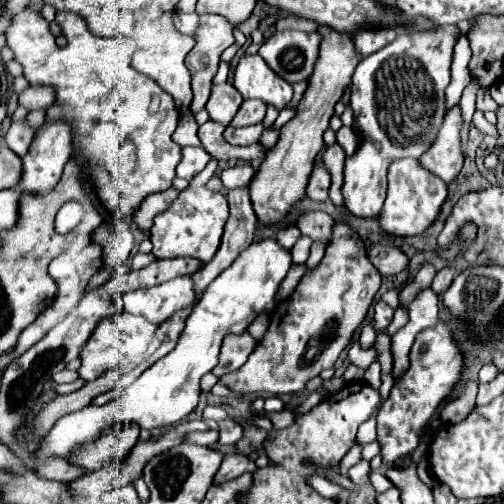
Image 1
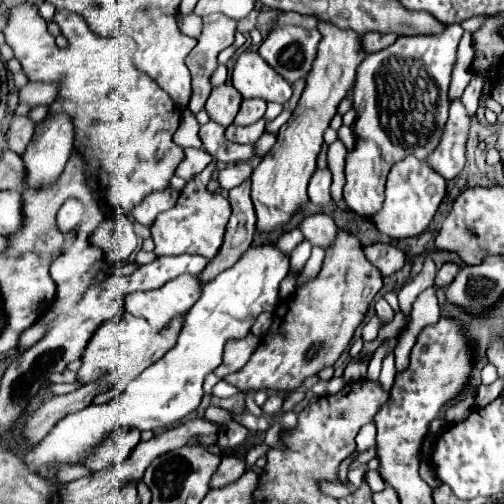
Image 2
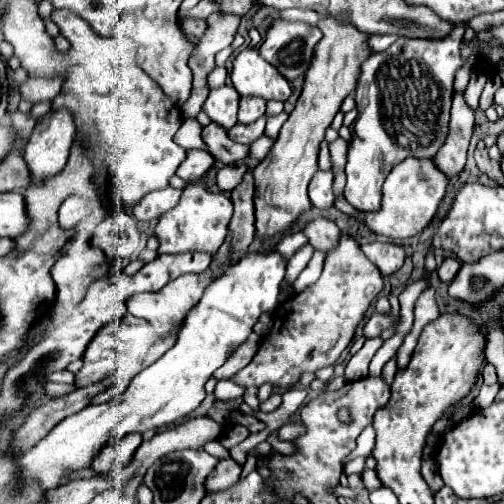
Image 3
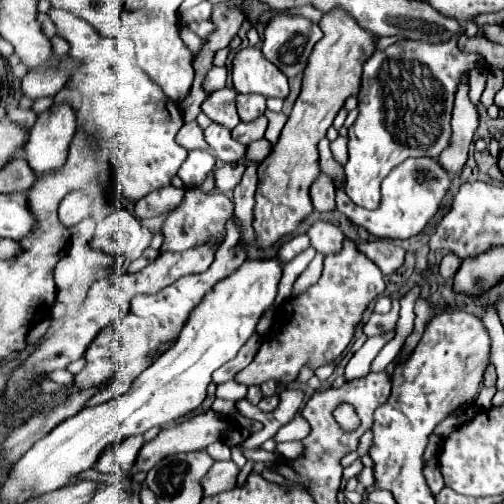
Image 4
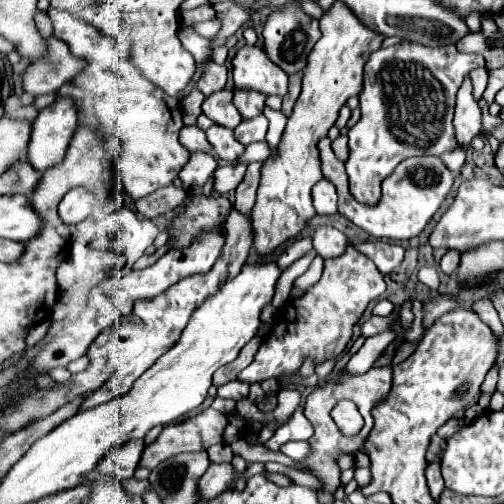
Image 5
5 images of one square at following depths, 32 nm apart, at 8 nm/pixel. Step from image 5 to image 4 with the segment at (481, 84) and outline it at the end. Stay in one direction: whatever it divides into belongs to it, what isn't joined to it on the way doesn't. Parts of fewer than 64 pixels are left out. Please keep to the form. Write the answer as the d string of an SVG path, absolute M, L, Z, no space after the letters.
M484 68L470 70L468 80L470 80L470 98L474 104L478 104L482 92L484 92L484 86L486 86L486 70Z

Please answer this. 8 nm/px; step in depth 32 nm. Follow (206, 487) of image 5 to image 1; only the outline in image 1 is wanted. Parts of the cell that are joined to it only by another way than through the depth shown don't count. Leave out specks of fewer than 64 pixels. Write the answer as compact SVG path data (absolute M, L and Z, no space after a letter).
M238 452L226 454L214 476L214 484L222 484L224 480L234 480L236 476L242 476L244 472L252 472L252 470L256 470L254 462L248 460L246 454L238 454Z

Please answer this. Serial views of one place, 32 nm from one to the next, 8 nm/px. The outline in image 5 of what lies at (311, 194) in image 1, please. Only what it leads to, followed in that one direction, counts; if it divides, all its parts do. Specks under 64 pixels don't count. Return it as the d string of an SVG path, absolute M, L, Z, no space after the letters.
M326 178L320 180L314 190L312 190L312 198L314 198L314 208L318 214L336 214L338 208L336 208L336 202L338 202L338 196L336 196L336 188L332 186L332 182L328 182Z

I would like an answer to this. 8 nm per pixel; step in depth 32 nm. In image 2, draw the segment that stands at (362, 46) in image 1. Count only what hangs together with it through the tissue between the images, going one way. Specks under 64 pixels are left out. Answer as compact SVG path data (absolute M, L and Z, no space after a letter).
M370 32L370 34L364 34L362 44L364 44L366 52L370 54L370 52L378 52L378 50L388 48L396 39L396 34L376 34L376 32Z

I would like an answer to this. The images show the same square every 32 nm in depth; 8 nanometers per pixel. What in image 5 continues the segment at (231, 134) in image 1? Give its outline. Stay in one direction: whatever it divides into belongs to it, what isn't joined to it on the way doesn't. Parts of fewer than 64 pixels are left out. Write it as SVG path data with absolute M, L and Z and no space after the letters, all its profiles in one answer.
M260 114L252 120L242 120L234 132L236 132L236 140L242 142L244 146L252 142L260 142L266 138L266 132L268 132L268 118Z

